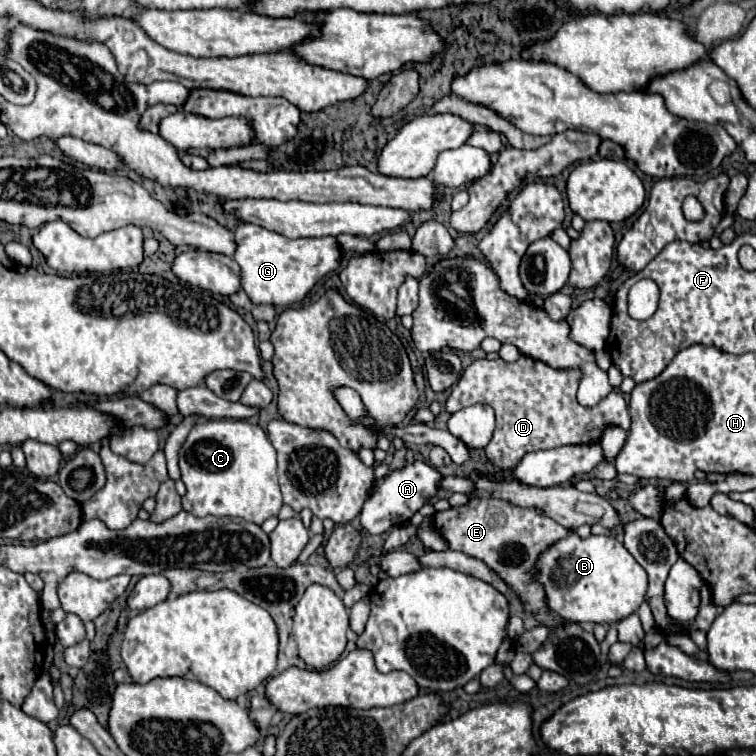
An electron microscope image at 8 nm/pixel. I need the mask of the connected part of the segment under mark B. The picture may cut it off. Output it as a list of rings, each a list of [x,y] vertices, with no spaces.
[[[570,533],[566,539],[560,539],[540,555],[536,575],[548,593],[550,609],[556,611],[558,615],[566,615],[568,621],[576,623],[590,621],[610,625],[626,619],[642,605],[648,583],[646,571],[636,563],[636,559],[626,551],[626,547],[620,541],[612,539],[610,535],[590,535],[588,539],[580,539],[576,533]]]

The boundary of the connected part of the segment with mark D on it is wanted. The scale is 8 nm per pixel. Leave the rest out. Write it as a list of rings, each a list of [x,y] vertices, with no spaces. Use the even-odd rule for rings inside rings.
[[[522,355],[518,361],[514,363],[506,363],[502,359],[476,359],[472,365],[468,365],[468,369],[462,373],[460,381],[456,387],[452,387],[448,401],[446,401],[446,409],[448,413],[460,411],[468,405],[474,403],[486,403],[496,411],[496,429],[494,429],[494,437],[486,447],[486,455],[488,459],[500,467],[500,469],[514,469],[522,457],[530,451],[540,451],[540,449],[554,449],[560,445],[584,445],[584,443],[596,443],[600,441],[604,429],[608,425],[618,425],[622,429],[630,429],[630,413],[628,413],[628,405],[622,397],[620,391],[612,391],[606,399],[602,399],[596,407],[582,407],[576,401],[576,389],[580,383],[580,371],[578,369],[552,369],[546,367],[546,363],[530,359],[526,355]]]

